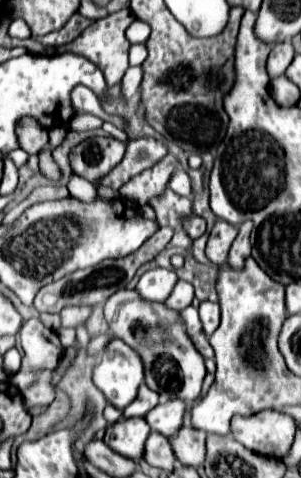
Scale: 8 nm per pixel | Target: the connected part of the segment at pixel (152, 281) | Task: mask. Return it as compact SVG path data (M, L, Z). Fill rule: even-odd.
M151 269L147 273L143 273L143 277L139 279L137 291L141 293L143 299L147 301L165 301L169 297L169 293L173 291L173 287L177 285L179 277L173 269Z

